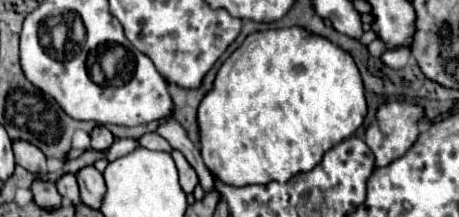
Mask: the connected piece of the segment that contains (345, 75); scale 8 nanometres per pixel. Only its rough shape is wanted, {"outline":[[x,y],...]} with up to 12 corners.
{"outline":[[255,31],[199,105],[227,185],[287,183],[367,113],[353,57]]}

